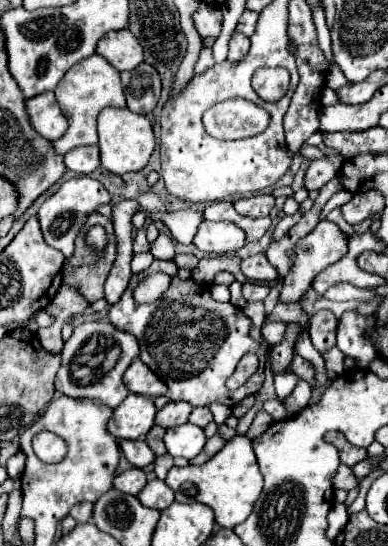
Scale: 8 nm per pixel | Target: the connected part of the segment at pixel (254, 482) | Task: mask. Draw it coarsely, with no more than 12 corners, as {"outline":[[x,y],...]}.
{"outline":[[235,435],[201,467],[171,467],[175,501],[199,501],[227,529],[263,487],[251,441]]}

